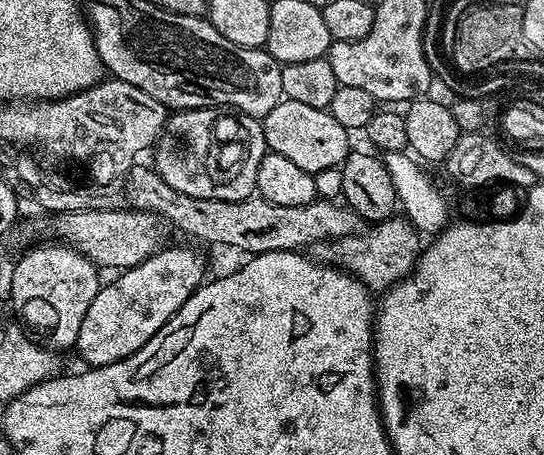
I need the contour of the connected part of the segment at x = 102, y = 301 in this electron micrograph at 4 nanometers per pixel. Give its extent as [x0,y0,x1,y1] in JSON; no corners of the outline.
[74,247,208,368]

